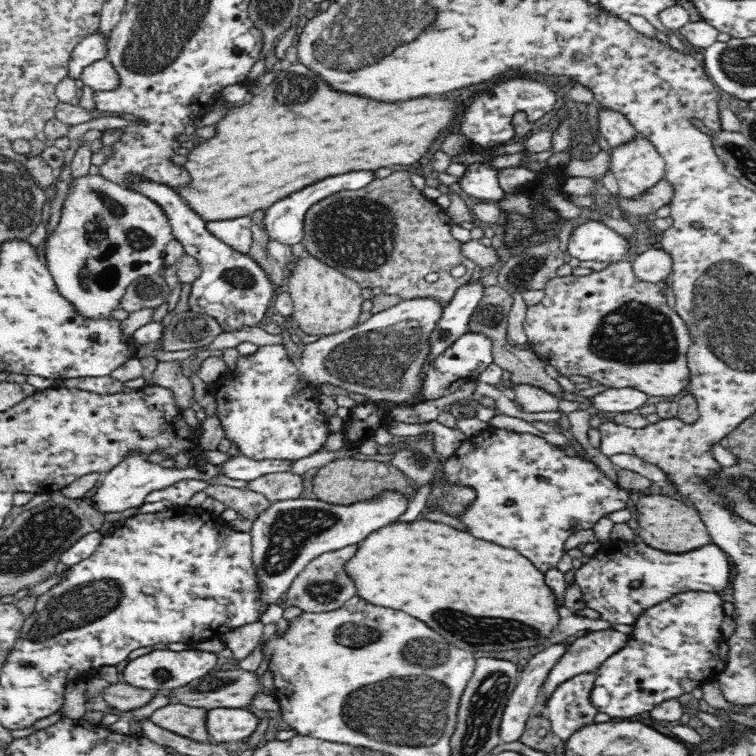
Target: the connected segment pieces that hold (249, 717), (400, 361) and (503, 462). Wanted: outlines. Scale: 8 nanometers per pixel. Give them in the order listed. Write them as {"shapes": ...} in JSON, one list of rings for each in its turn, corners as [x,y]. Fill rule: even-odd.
{"shapes":[[[[213,708],[206,714],[206,732],[219,743],[242,740],[255,730],[258,720],[246,709]]],[[[431,298],[401,300],[400,304],[373,314],[362,324],[353,326],[347,331],[327,334],[313,343],[301,345],[299,350],[301,359],[297,363],[298,372],[302,380],[311,386],[330,383],[348,392],[367,394],[372,400],[390,399],[396,403],[408,403],[408,406],[413,406],[415,405],[413,396],[420,388],[418,373],[422,363],[427,359],[428,335],[440,318],[443,308],[444,306],[440,306]]],[[[496,427],[486,428],[478,436],[466,437],[443,463],[441,470],[443,484],[471,488],[475,492],[475,497],[455,516],[456,520],[464,524],[466,532],[480,540],[494,542],[504,548],[514,548],[542,574],[554,570],[560,564],[567,552],[564,544],[570,534],[594,528],[598,520],[608,514],[626,509],[631,497],[628,489],[611,480],[587,456],[570,456],[560,445],[551,444],[532,433]]]]}

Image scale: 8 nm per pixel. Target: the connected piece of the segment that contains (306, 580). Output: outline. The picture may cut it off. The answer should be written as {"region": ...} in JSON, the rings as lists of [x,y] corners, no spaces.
{"region":[[[359,544],[345,546],[333,551],[324,552],[311,560],[294,577],[290,588],[283,598],[287,604],[305,612],[330,612],[341,608],[350,598],[356,596],[356,586],[348,579],[343,564],[356,552]]]}

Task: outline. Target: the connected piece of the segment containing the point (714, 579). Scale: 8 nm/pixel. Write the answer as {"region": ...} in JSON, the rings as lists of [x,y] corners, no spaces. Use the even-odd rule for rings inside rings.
{"region":[[[611,538],[607,543],[601,545],[588,562],[586,561],[579,569],[575,570],[575,584],[580,589],[584,607],[596,611],[599,620],[612,625],[631,626],[636,622],[640,612],[646,608],[652,608],[656,604],[662,604],[664,600],[672,598],[676,594],[690,591],[718,593],[726,588],[729,580],[728,571],[731,569],[731,563],[724,551],[716,546],[704,545],[702,548],[692,549],[692,552],[672,554],[672,552],[652,548],[640,539],[623,541]]]}

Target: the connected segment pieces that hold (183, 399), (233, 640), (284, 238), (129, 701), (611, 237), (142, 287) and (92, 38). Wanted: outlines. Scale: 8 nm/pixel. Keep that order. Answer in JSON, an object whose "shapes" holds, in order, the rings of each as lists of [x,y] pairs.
{"shapes":[[[[178,361],[158,362],[153,372],[154,385],[165,388],[173,394],[175,405],[181,412],[190,408],[192,400],[194,401],[194,386],[182,375]]],[[[260,621],[250,622],[250,624],[230,630],[228,634],[222,634],[220,637],[224,641],[224,646],[232,651],[233,658],[236,661],[242,661],[248,659],[248,656],[251,656],[251,653],[263,641],[264,626]]],[[[350,172],[348,174],[336,176],[336,178],[324,178],[318,184],[312,184],[296,194],[290,194],[277,203],[274,203],[270,208],[265,210],[265,217],[263,219],[269,238],[276,240],[282,244],[292,245],[298,244],[303,240],[306,212],[310,207],[328,196],[332,196],[335,192],[341,190],[356,190],[367,186],[374,180],[374,172]]],[[[119,680],[116,683],[108,683],[108,686],[102,688],[100,695],[110,707],[126,711],[146,704],[155,696],[155,693],[150,689],[136,687],[124,680]]],[[[595,220],[575,226],[566,248],[567,255],[578,260],[596,260],[596,262],[620,260],[630,250],[626,239]]],[[[162,272],[143,275],[126,288],[126,294],[120,300],[120,308],[130,313],[144,308],[156,310],[168,302],[172,290]]],[[[99,32],[86,36],[80,44],[77,44],[71,52],[71,59],[67,68],[67,76],[72,80],[80,80],[82,70],[90,66],[92,62],[106,58],[106,42]]]]}

